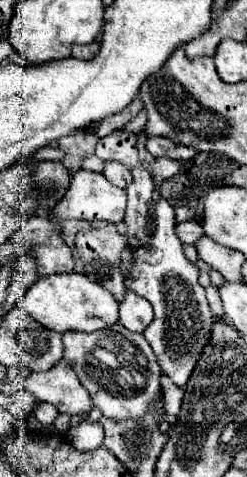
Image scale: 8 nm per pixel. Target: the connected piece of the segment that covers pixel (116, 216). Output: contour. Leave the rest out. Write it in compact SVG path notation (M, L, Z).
M79 169L71 177L69 191L65 193L65 199L61 199L61 203L57 203L57 207L53 209L49 219L55 225L61 225L67 219L87 219L87 221L95 221L95 223L113 223L113 225L117 225L117 223L123 221L125 205L127 205L125 189L119 189L119 187L111 185L101 173Z

